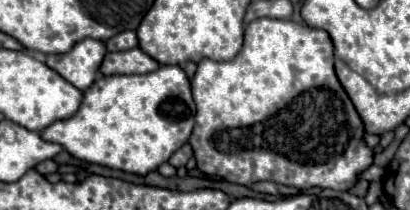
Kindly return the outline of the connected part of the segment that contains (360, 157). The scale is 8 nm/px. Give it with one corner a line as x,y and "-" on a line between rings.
261,17
255,19
247,25
247,35
245,35
245,43
243,49
239,51
239,55
231,61
199,61
197,65
197,73
191,79
191,87
193,87
193,97
197,103
197,119
195,119
195,129
193,135
189,139
193,151
195,151
195,159
197,159
197,167
199,171
207,173
207,175
217,175
223,177
229,183
239,183
239,185
251,185
255,181
275,181
281,185
289,185
295,187
299,191
307,191
313,187
321,187
321,189
337,189
337,191
349,191
353,189
353,185
359,181
359,175
373,165
373,149
367,147
365,139
365,127
363,121
359,117
359,113
355,111
349,95
345,93
345,89
341,87
335,69
333,69
333,41
329,37
327,31
323,29
313,29
305,23
295,23
291,19
269,19
269,17

